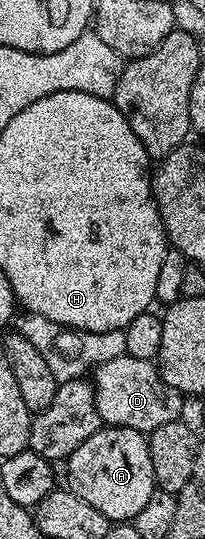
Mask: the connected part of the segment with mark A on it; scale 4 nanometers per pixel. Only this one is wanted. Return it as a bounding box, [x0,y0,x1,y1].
[67,426,155,521]

